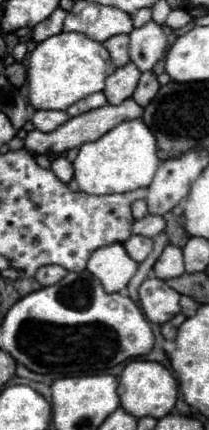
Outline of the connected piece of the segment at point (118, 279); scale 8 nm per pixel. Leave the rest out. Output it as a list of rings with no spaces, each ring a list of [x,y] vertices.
[[[121,244],[103,246],[93,252],[87,270],[103,284],[105,292],[121,292],[133,278],[139,264],[131,260]]]

